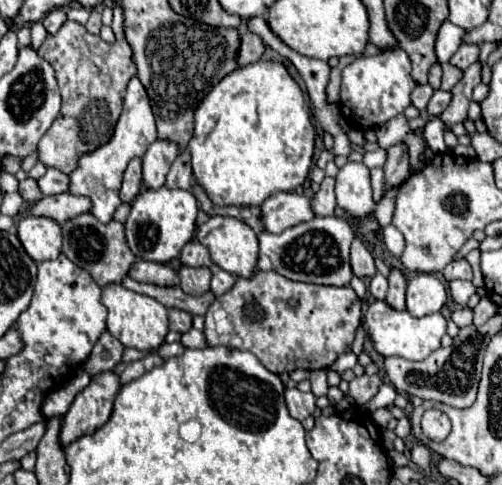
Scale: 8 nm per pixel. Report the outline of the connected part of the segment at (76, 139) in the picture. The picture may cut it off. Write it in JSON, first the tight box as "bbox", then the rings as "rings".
{"bbox":[37,21,137,173],"rings":[[[67,21],[55,35],[47,35],[37,53],[55,69],[63,97],[59,117],[39,141],[39,161],[69,173],[77,167],[79,155],[95,151],[111,139],[123,107],[127,83],[137,75],[137,67],[125,39],[109,45],[101,37],[87,33],[87,29],[75,21]]]}

